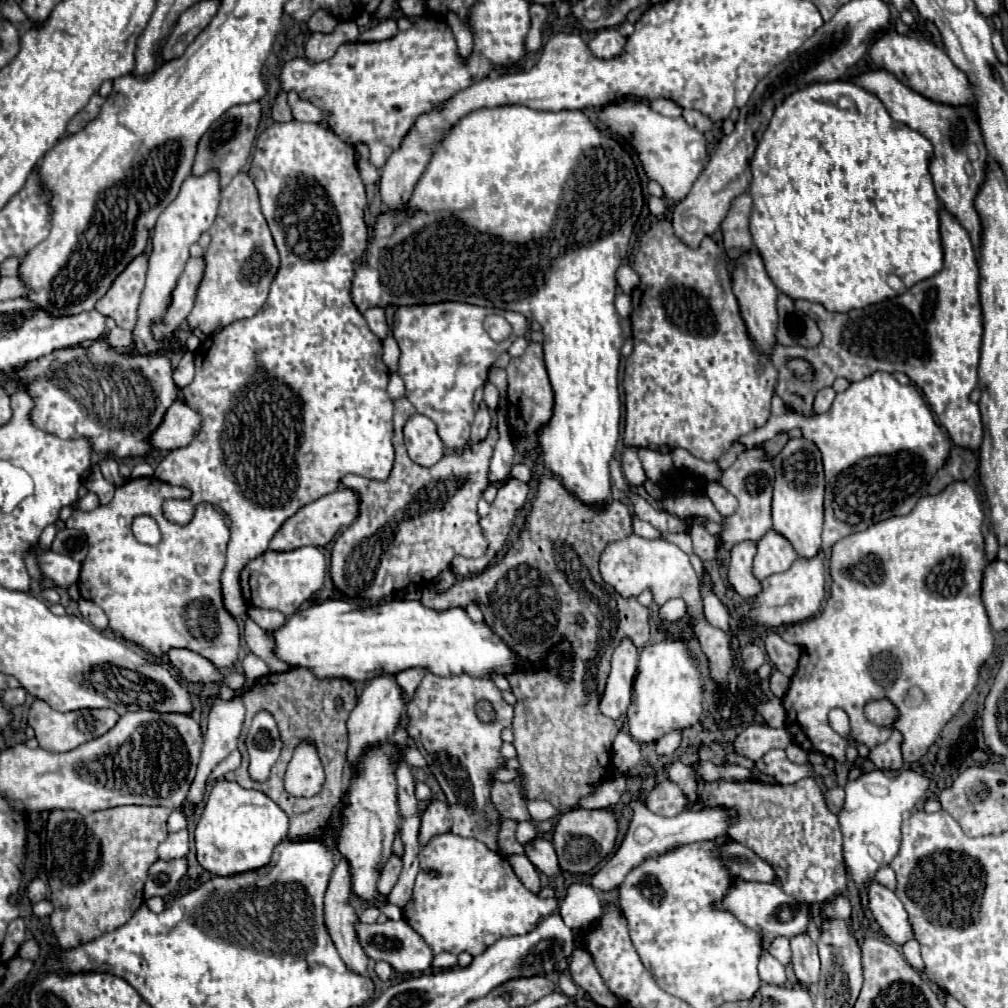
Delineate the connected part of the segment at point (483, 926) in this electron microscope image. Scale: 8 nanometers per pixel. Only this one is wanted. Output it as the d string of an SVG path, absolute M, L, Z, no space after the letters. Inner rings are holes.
M451 832L435 836L419 852L419 866L421 872L415 880L411 902L405 906L405 920L427 940L427 944L431 944L431 948L435 948L435 954L451 952L457 956L461 952L469 952L471 956L479 956L479 952L485 952L485 948L495 944L495 940L529 932L541 918L547 918L551 912L557 910L555 898L539 898L537 894L529 892L513 872L507 858L489 850L483 842L475 838L461 838ZM431 868L439 870L441 876L431 878Z

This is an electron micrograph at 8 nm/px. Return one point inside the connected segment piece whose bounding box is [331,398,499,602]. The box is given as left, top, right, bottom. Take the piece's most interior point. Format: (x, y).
(409, 528)

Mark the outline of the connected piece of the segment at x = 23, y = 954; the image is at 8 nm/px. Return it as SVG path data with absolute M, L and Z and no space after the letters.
M27 940L27 942L23 942L21 948L19 948L19 952L17 952L19 958L27 958L27 960L37 960L39 954L41 954L41 948L39 948L37 940Z

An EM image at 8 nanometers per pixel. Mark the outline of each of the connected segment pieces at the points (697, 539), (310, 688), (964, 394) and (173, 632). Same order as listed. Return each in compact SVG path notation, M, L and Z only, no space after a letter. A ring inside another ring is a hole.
M695 518L691 522L691 538L693 538L693 552L701 558L701 560L711 560L711 558L719 558L719 550L721 550L721 544L719 544L719 538L709 534L701 522L705 518Z
M293 668L283 674L267 674L257 684L243 694L247 716L255 716L261 710L267 710L275 714L275 722L279 726L283 750L279 760L275 762L271 776L267 782L255 782L247 774L247 754L243 754L243 762L237 770L227 772L225 778L241 784L243 788L253 788L265 792L273 802L281 806L281 810L289 816L289 838L301 840L301 838L319 838L323 832L327 832L327 822L339 804L341 796L347 790L345 780L345 752L347 752L347 718L349 712L357 704L355 688L349 680L343 678L317 678L309 668ZM335 698L343 698L343 710L339 712L335 708ZM303 740L313 742L319 748L319 756L325 768L325 786L323 790L313 798L295 798L287 794L283 788L283 772L287 768L287 762L291 760L291 754L295 746Z
M941 210L941 238L943 238L943 250L945 250L943 270L927 280L917 282L913 288L909 288L907 292L895 298L889 298L885 302L879 302L863 310L851 310L847 314L829 312L829 322L827 322L827 308L823 304L815 304L809 300L795 300L795 308L817 322L819 330L823 332L823 340L815 348L777 346L775 352L771 354L771 362L779 372L777 394L783 398L787 408L791 408L797 414L809 414L813 408L815 394L823 386L831 386L839 376L851 380L851 372L853 372L853 382L863 380L865 376L875 372L905 372L911 378L911 382L923 390L927 402L937 414L939 424L947 430L953 444L961 448L969 448L973 452L981 448L981 442L983 442L981 412L979 412L979 406L969 400L969 394L977 388L977 382L979 382L977 366L979 366L981 336L983 336L983 314L979 304L979 266L977 266L977 256L967 230L945 210ZM793 356L807 360L815 370L815 376L809 382L797 378L793 370L787 368L787 358L793 358Z
M137 478L115 490L113 500L107 506L97 506L91 512L75 510L65 522L67 528L81 530L87 536L89 552L81 564L79 586L85 590L87 598L95 602L109 618L109 628L145 648L147 652L161 656L171 648L189 648L211 660L217 668L229 668L235 664L239 654L239 628L227 610L223 608L219 576L225 566L225 548L229 540L229 526L225 524L221 512L207 502L201 502L189 524L179 526L167 522L163 516L163 502L169 498L189 498L191 490L183 486L171 486L157 478ZM137 516L151 516L161 528L161 542L157 546L147 546L137 542L131 532L131 522Z

